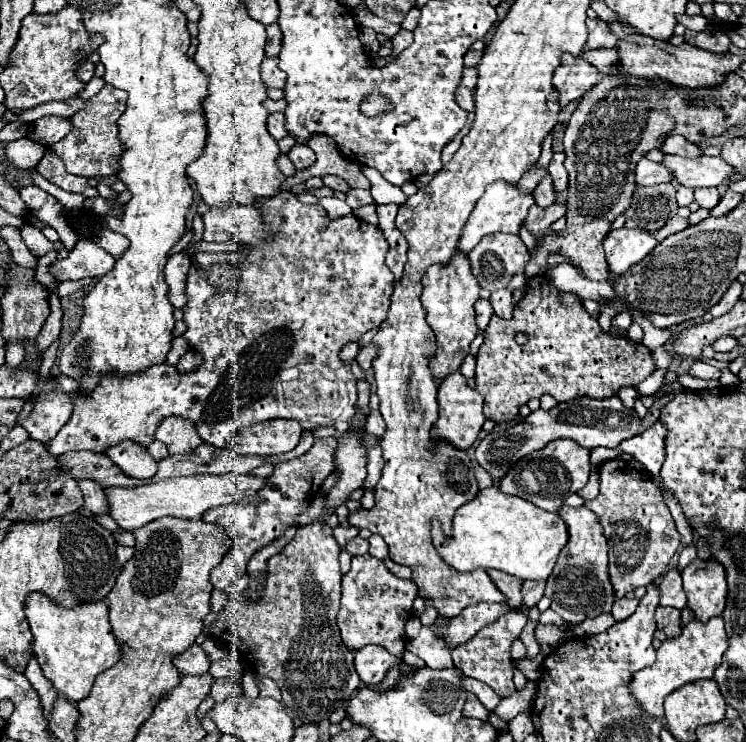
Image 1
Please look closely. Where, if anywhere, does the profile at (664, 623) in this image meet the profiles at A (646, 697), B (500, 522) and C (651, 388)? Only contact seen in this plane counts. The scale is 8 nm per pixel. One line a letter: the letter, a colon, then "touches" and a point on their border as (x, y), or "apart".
A: touches (678, 635)
B: apart
C: apart

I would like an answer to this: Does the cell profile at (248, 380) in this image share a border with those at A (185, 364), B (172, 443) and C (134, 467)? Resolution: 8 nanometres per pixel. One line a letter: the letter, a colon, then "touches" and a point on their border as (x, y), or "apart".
A: touches (196, 367)
B: touches (185, 421)
C: touches (125, 440)

